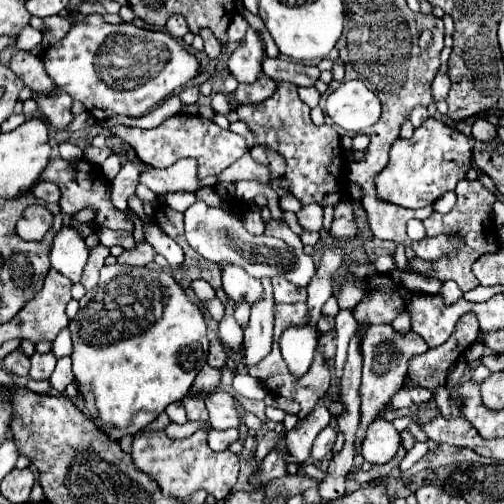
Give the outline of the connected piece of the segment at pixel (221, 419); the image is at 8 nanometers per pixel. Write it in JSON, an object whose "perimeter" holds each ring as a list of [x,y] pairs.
{"perimeter":[[[214,391],[204,397],[206,407],[210,411],[210,423],[214,429],[230,429],[230,427],[240,427],[242,419],[236,409],[236,401],[230,393],[224,391]]]}

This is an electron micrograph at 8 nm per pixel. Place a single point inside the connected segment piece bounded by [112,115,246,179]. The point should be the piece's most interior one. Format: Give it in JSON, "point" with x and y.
{"point":[181,136]}

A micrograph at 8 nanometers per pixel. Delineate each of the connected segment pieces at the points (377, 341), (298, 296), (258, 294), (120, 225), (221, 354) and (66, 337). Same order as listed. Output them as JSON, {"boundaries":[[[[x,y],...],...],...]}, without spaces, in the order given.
{"boundaries":[[[[382,323],[382,325],[368,325],[368,331],[364,331],[360,351],[364,357],[364,367],[362,367],[362,387],[360,387],[362,417],[360,417],[360,427],[356,433],[356,451],[360,451],[360,439],[364,439],[364,431],[368,429],[368,423],[376,419],[380,409],[404,385],[404,379],[408,373],[408,361],[420,353],[426,353],[428,345],[412,329],[408,333],[400,333],[390,323]]],[[[272,277],[272,287],[274,287],[276,303],[298,303],[298,301],[308,299],[306,289],[292,287],[292,283],[288,283],[284,277]]],[[[220,265],[222,267],[222,283],[228,297],[234,299],[234,303],[246,303],[248,307],[256,305],[264,297],[264,289],[260,279],[254,279],[244,269],[236,265]]],[[[54,157],[50,159],[48,167],[42,171],[40,181],[52,181],[60,187],[62,191],[62,199],[60,199],[60,209],[64,215],[74,215],[80,209],[92,209],[94,211],[94,227],[108,227],[108,229],[132,229],[132,221],[118,211],[112,205],[110,199],[110,183],[108,179],[102,175],[102,169],[86,159],[80,159],[76,163],[68,163],[62,157]]],[[[212,339],[210,341],[210,353],[208,353],[208,365],[216,367],[216,369],[222,369],[226,359],[228,359],[228,353],[226,353],[224,345],[220,343],[220,339]]],[[[64,329],[56,341],[52,343],[52,353],[56,355],[56,359],[60,357],[70,357],[72,355],[72,339],[70,339],[70,331]]]]}

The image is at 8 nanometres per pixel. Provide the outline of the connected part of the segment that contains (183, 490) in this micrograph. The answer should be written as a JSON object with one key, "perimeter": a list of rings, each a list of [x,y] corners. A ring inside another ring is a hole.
{"perimeter":[[[202,429],[180,441],[168,439],[164,431],[140,433],[132,441],[130,457],[140,471],[148,473],[160,485],[164,495],[176,497],[176,499],[186,499],[190,493],[198,489],[206,489],[210,495],[222,501],[226,499],[226,495],[232,493],[234,483],[238,479],[238,467],[240,467],[240,459],[236,453],[212,451],[206,443],[206,431]]]}

